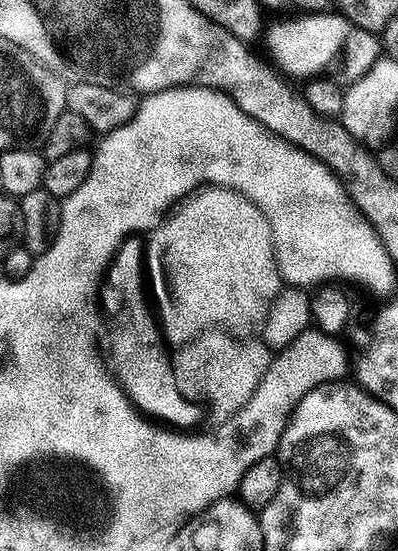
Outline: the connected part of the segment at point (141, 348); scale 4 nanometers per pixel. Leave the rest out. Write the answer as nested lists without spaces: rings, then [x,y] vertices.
[[[132,234],[119,243],[115,257],[103,274],[97,303],[105,317],[101,352],[115,383],[123,389],[127,399],[144,416],[160,425],[175,430],[194,429],[191,427],[205,416],[205,412],[196,401],[185,398],[185,394],[177,390],[171,356],[164,347],[165,341],[145,291],[145,240],[142,235]]]

